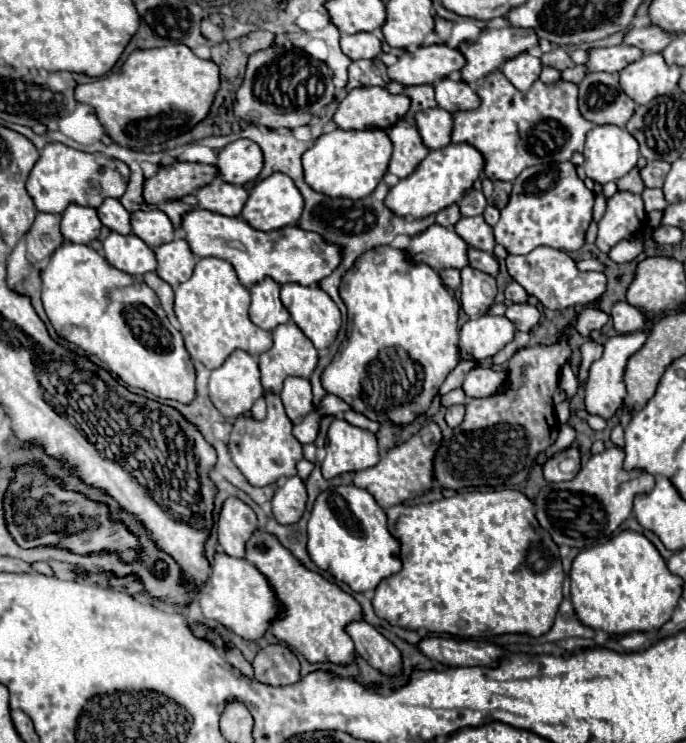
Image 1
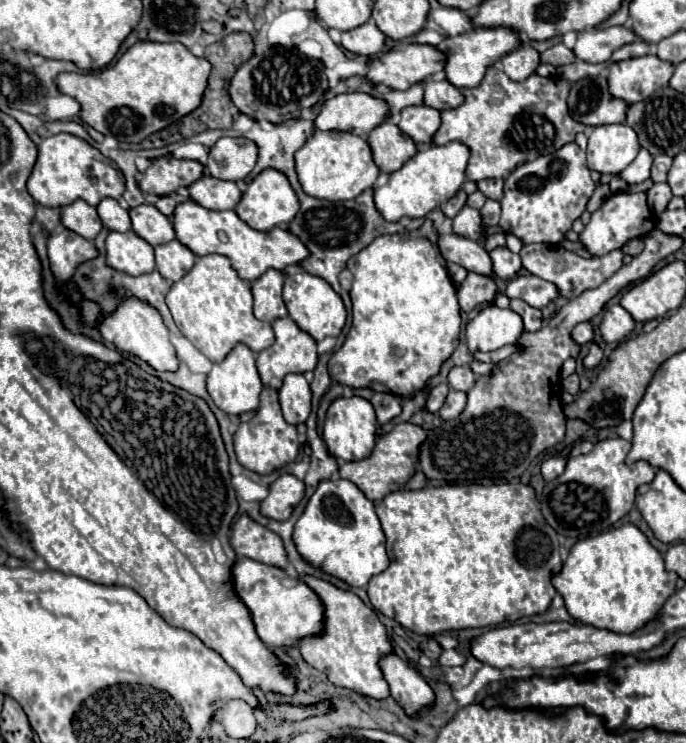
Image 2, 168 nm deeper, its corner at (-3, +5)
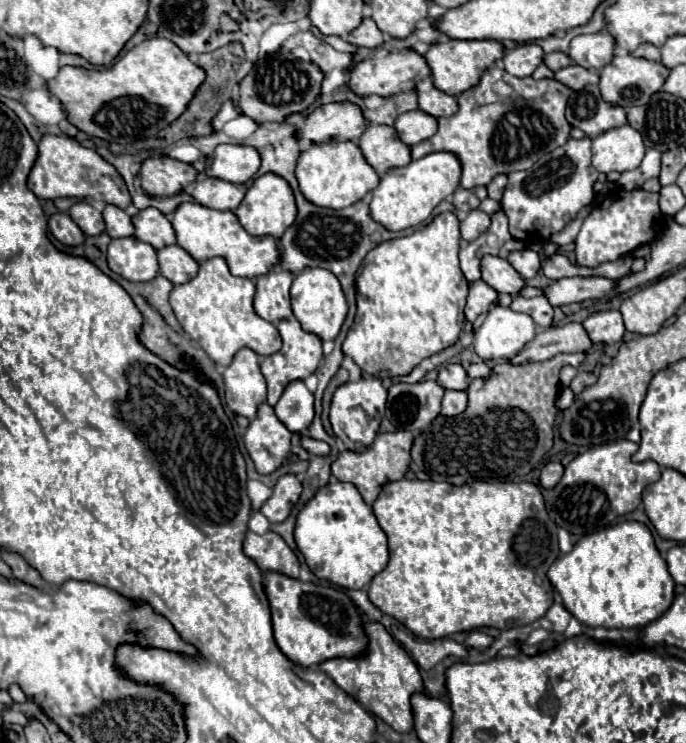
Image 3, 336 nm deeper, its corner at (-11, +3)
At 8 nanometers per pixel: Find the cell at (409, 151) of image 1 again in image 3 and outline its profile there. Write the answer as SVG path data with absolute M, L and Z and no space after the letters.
M369 125L359 139L359 147L379 177L393 167L411 163L411 149L399 139L395 127L389 125Z

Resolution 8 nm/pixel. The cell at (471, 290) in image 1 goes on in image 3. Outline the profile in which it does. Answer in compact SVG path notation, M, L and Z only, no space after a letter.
M483 279L475 281L469 285L469 297L467 297L467 305L465 305L465 317L467 321L475 321L479 315L487 313L489 307L497 301L497 291L487 285Z

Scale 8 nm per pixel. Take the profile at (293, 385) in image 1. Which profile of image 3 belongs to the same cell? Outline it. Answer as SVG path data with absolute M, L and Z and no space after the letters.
M291 381L281 399L275 405L277 417L287 425L289 431L307 431L313 421L313 393L305 387L303 381Z

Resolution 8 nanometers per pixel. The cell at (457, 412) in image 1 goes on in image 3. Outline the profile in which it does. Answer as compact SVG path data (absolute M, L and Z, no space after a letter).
M445 391L443 409L441 409L441 413L445 417L461 415L465 409L467 409L467 393L465 391Z

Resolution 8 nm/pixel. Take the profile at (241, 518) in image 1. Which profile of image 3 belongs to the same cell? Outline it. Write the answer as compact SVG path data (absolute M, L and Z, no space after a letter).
M247 531L243 551L257 563L261 571L279 571L289 577L299 577L299 559L287 547L283 537L275 535L273 531L265 535Z

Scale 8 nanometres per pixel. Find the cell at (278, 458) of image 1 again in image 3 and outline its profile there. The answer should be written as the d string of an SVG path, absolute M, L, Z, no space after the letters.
M261 403L257 417L249 423L243 437L245 449L259 473L273 473L291 455L293 433L277 419L269 403Z

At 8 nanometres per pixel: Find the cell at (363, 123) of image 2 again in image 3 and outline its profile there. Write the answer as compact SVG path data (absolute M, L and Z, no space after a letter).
M325 103L317 107L307 119L305 129L299 131L299 139L309 139L313 143L327 141L357 141L369 121L355 103Z

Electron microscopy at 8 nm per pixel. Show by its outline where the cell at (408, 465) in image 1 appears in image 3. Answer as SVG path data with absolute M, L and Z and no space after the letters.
M395 431L395 433L379 433L373 441L373 445L365 453L353 453L353 451L343 451L335 463L331 465L331 473L339 481L353 483L365 503L373 505L375 499L381 493L381 487L387 481L399 481L407 475L409 465L411 465L411 445L413 445L413 435L411 431Z

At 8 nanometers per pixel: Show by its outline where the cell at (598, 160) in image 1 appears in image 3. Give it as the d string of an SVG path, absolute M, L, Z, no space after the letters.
M631 125L615 127L593 137L593 167L601 173L631 171L643 161L645 145Z

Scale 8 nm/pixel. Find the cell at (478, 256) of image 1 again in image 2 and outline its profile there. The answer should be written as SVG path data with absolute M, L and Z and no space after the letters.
M497 247L495 251L489 253L493 259L493 271L495 277L501 279L513 279L519 271L521 271L521 257L513 251L509 251L507 247Z

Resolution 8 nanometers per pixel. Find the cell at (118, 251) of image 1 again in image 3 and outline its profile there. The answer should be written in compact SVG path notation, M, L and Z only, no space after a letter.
M137 237L113 239L107 253L109 269L127 281L151 281L159 273L157 251Z

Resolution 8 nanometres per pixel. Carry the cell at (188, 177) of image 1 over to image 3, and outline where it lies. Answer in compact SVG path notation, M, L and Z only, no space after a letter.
M167 155L163 157L149 157L141 165L141 187L147 195L155 197L169 197L185 189L187 185L195 183L197 169L189 163L181 163Z

